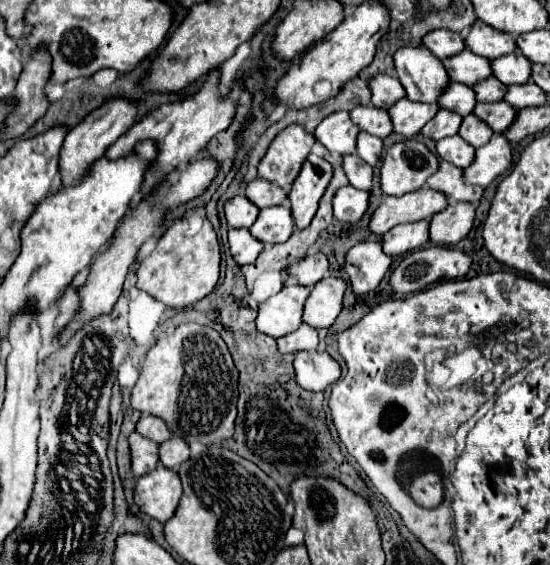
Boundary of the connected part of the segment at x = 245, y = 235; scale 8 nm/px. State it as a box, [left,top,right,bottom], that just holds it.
[229,228,263,266]

